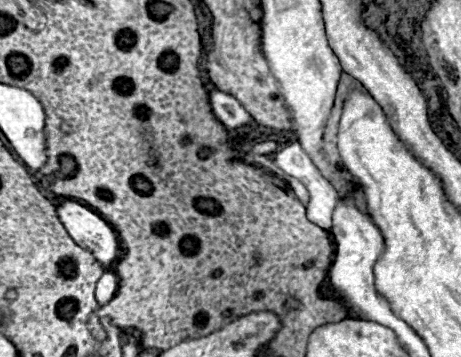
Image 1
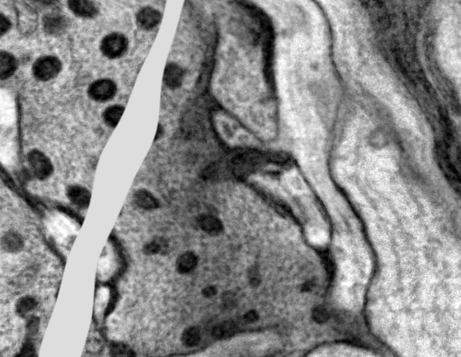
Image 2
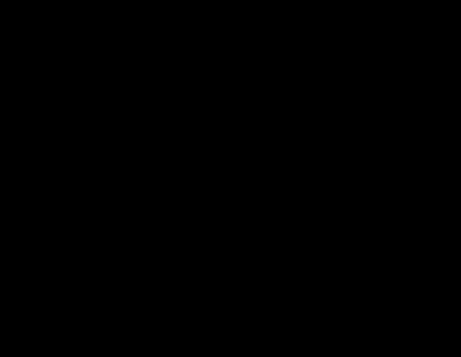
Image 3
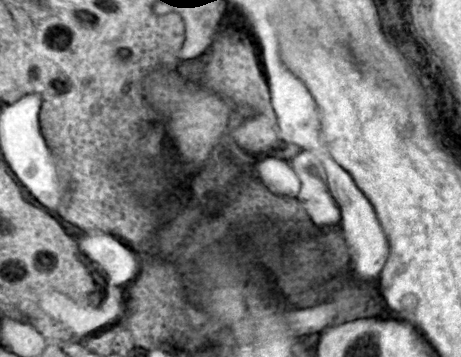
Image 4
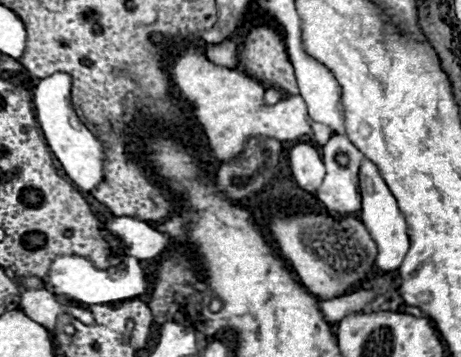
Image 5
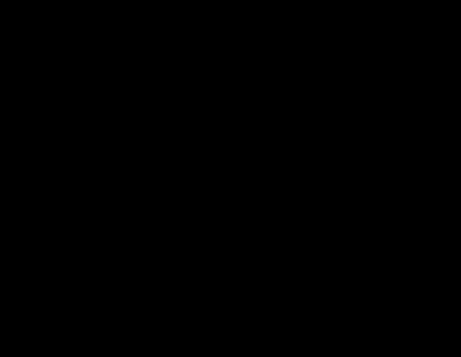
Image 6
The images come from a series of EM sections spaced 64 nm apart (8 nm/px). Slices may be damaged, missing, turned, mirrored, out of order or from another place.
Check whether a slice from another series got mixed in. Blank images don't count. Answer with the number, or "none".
none

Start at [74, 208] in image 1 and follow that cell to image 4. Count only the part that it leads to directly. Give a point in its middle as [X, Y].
[119, 264]

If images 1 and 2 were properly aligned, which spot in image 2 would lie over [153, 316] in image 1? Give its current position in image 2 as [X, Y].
[145, 331]

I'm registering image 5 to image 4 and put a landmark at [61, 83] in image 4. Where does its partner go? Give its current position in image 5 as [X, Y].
[92, 63]

